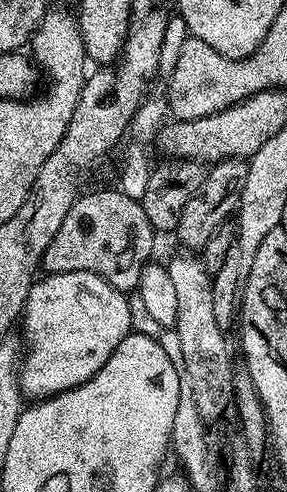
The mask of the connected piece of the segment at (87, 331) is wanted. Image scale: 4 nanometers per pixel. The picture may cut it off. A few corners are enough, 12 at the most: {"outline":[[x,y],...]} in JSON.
{"outline":[[88,270],[36,280],[19,389],[75,390],[132,333],[124,291]]}

